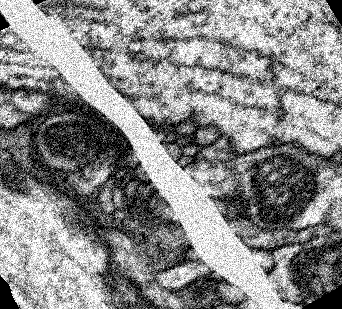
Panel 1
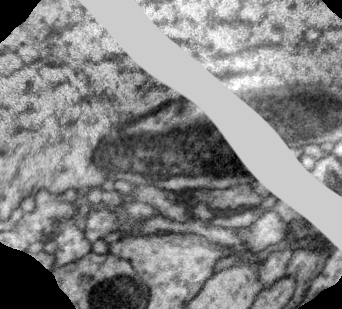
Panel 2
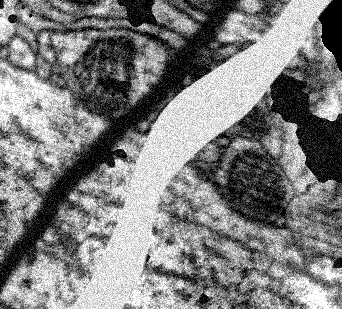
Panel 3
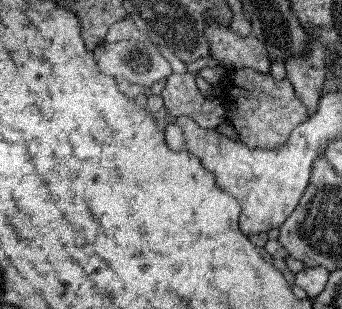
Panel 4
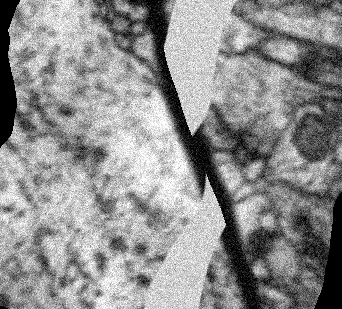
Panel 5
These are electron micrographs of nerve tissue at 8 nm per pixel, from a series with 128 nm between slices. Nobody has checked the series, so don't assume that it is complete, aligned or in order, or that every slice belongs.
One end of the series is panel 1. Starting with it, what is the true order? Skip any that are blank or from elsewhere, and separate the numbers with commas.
1, 3, 4, 5, 2

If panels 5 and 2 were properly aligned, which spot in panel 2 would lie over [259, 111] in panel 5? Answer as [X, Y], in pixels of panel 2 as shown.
[174, 259]

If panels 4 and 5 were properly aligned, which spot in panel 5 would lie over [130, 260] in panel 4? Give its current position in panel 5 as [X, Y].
[66, 151]

